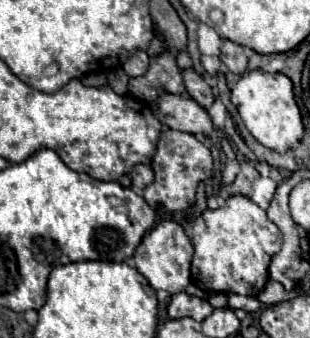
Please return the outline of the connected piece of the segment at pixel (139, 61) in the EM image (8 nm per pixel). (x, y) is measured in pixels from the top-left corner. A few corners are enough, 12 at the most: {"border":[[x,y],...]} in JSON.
{"border":[[134,52],[126,60],[126,76],[142,76],[148,70],[146,52]]}

